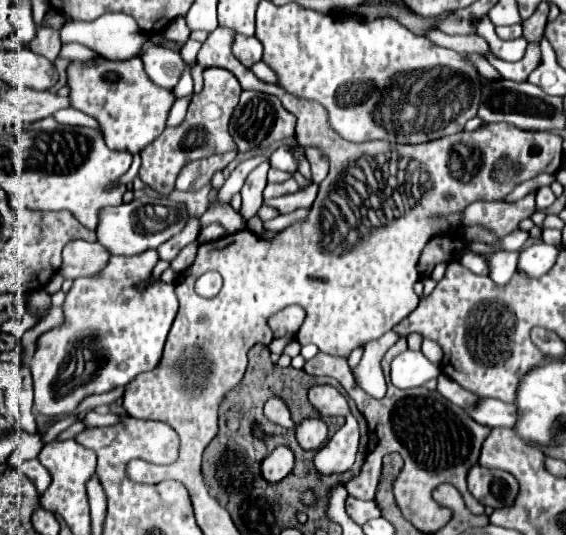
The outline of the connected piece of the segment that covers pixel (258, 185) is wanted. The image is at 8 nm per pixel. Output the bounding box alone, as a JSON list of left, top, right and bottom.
[241,161,269,218]

